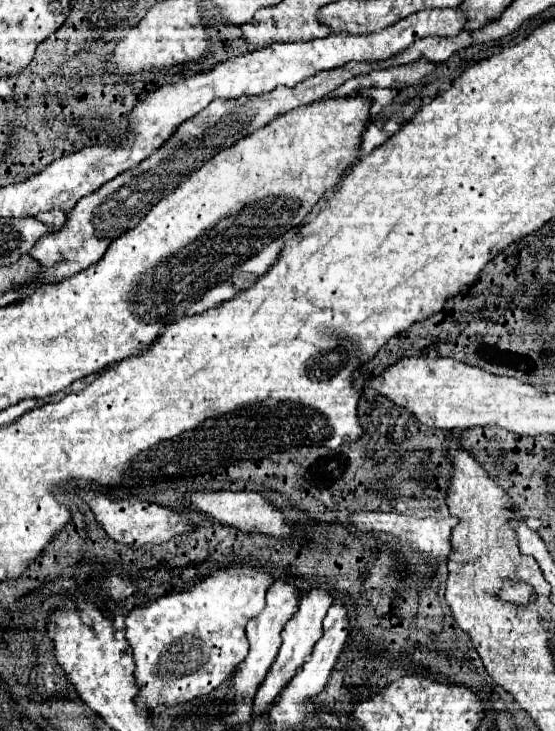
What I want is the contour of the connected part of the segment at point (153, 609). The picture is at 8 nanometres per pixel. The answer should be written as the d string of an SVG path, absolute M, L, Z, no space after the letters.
M229 567L215 571L211 577L203 579L189 591L165 595L145 607L135 607L125 617L125 635L135 657L135 679L141 687L141 703L153 711L157 705L177 705L217 689L241 659L249 653L249 643L245 637L245 625L265 607L265 593L273 577L261 569Z

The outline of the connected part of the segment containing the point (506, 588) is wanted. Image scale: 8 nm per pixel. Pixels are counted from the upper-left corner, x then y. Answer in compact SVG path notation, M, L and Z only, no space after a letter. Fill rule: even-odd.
M505 579L501 591L497 593L499 601L509 601L517 607L527 607L535 601L535 591L533 587L529 587L529 583L525 581L513 581L513 579Z

